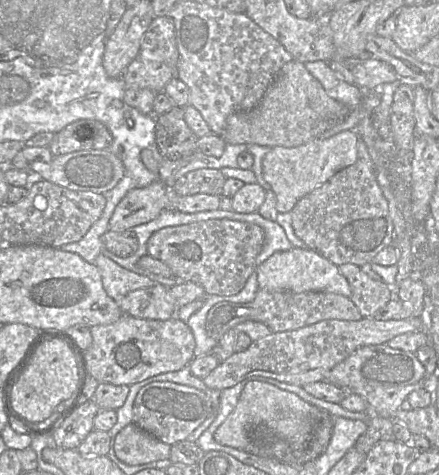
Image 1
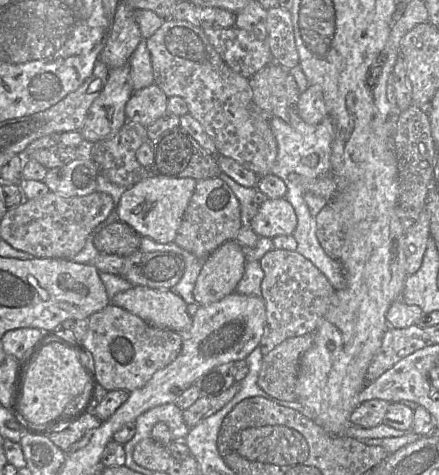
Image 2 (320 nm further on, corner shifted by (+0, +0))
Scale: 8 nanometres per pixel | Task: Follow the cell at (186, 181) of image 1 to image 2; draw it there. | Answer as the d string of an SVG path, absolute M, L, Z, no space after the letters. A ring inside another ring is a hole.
M219 177L199 180L173 242L205 260L225 242L236 241L241 227L240 202L231 188Z

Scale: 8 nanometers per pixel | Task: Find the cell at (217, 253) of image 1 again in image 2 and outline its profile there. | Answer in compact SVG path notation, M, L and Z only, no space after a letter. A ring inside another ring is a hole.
M138 250L125 257L121 276L133 286L168 290L180 281L184 270L183 258L174 252Z

